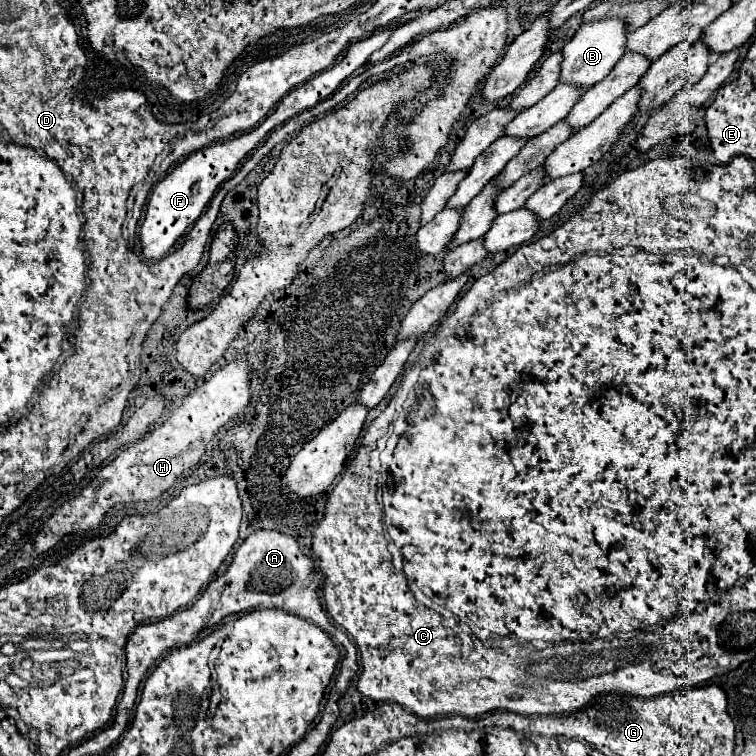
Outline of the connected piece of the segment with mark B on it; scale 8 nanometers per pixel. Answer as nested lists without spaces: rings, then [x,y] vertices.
[[[591,21],[589,25],[583,25],[575,33],[575,37],[561,49],[563,61],[561,61],[559,83],[589,89],[591,85],[601,81],[613,69],[613,65],[625,55],[625,41],[627,33],[621,21]]]

